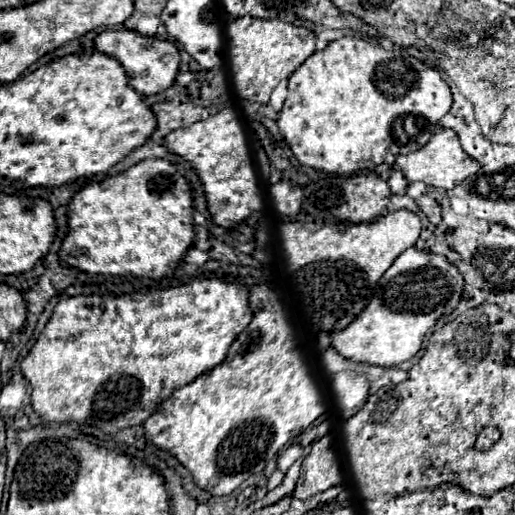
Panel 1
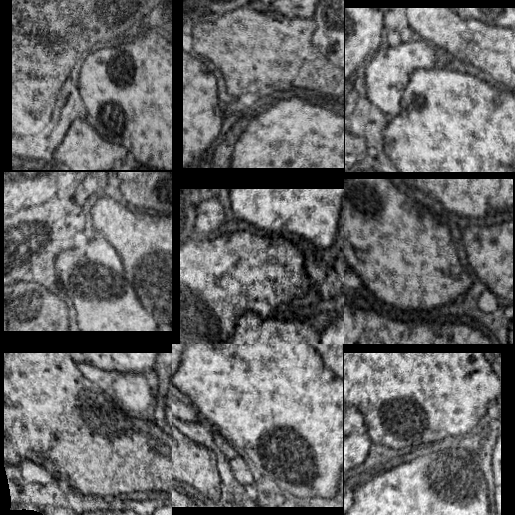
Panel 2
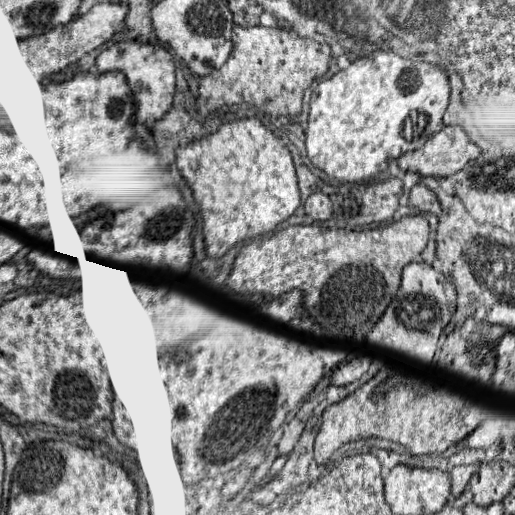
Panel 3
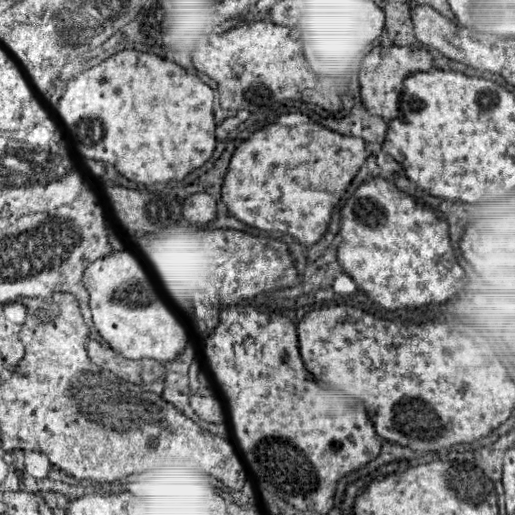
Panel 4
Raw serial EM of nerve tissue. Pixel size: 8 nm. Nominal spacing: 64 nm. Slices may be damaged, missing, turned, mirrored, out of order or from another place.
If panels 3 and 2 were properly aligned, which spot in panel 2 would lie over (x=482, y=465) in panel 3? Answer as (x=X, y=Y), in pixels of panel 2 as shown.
(x=36, y=501)

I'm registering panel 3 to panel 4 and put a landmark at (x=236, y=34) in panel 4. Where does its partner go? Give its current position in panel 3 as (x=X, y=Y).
(x=287, y=42)

